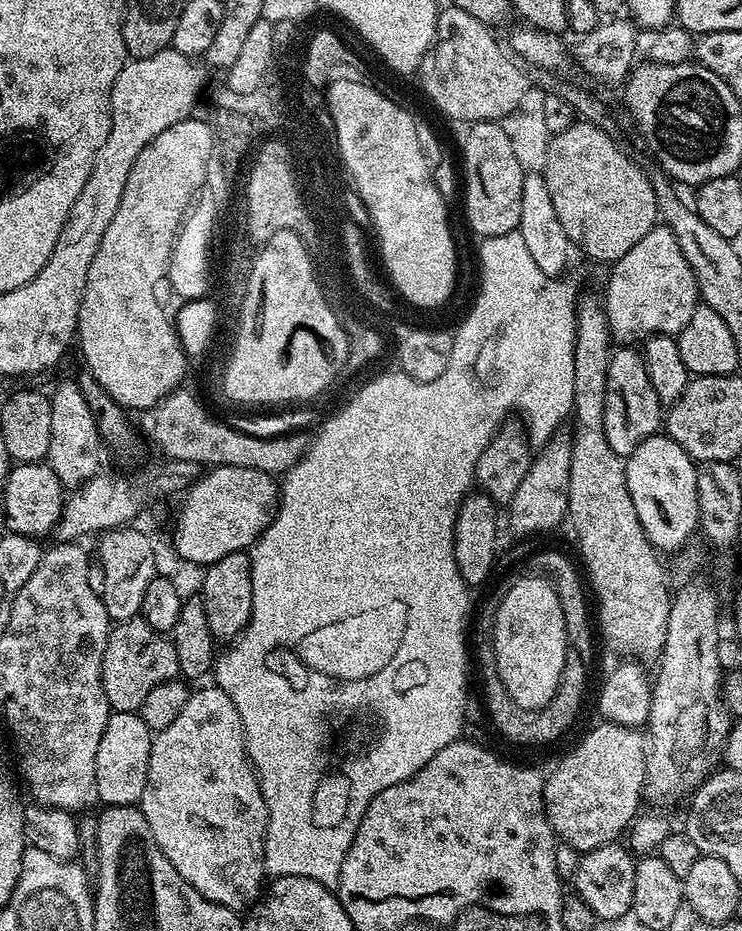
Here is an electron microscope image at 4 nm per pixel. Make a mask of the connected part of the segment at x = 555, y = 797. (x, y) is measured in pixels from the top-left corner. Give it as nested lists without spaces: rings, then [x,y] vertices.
[[[600,722],[597,728],[590,729],[581,738],[580,744],[574,745],[557,762],[556,769],[547,773],[544,781],[544,809],[557,841],[560,844],[569,844],[581,854],[603,844],[619,841],[641,811],[640,796],[642,800],[645,795],[647,761],[646,736],[643,731],[607,722]]]

